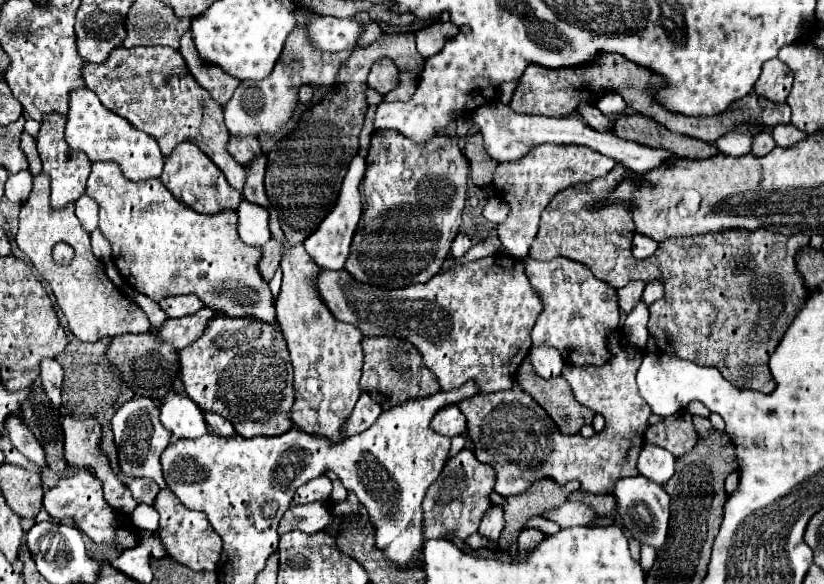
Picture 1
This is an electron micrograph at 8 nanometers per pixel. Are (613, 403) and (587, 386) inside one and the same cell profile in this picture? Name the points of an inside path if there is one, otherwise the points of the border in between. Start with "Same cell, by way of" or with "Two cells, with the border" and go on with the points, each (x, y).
Same cell, by way of (613, 392)

